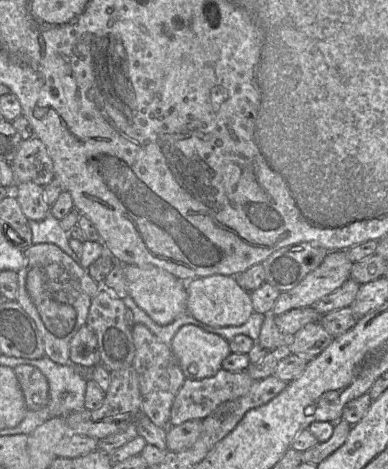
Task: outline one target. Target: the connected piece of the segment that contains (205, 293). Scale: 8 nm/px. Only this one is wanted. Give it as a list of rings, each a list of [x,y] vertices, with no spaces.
[[[212,275],[196,278],[186,283],[187,313],[203,324],[213,327],[240,326],[254,309],[250,292],[242,289],[232,276]]]

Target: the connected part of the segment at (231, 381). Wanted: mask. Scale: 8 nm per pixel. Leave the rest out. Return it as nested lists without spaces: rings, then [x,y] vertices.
[[[220,369],[216,375],[201,380],[185,379],[171,408],[169,425],[177,426],[191,420],[203,420],[223,402],[245,395],[254,384],[247,371],[230,372]]]

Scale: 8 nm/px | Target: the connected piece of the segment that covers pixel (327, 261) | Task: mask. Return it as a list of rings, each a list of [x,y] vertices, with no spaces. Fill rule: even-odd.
[[[329,251],[318,268],[294,288],[280,293],[271,314],[277,316],[292,309],[311,307],[351,279],[352,266],[346,251]]]

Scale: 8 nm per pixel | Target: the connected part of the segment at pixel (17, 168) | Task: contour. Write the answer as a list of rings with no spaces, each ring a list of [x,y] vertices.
[[[36,137],[23,139],[15,158],[9,164],[15,187],[23,182],[33,182],[44,187],[55,178],[53,162],[47,148]]]

